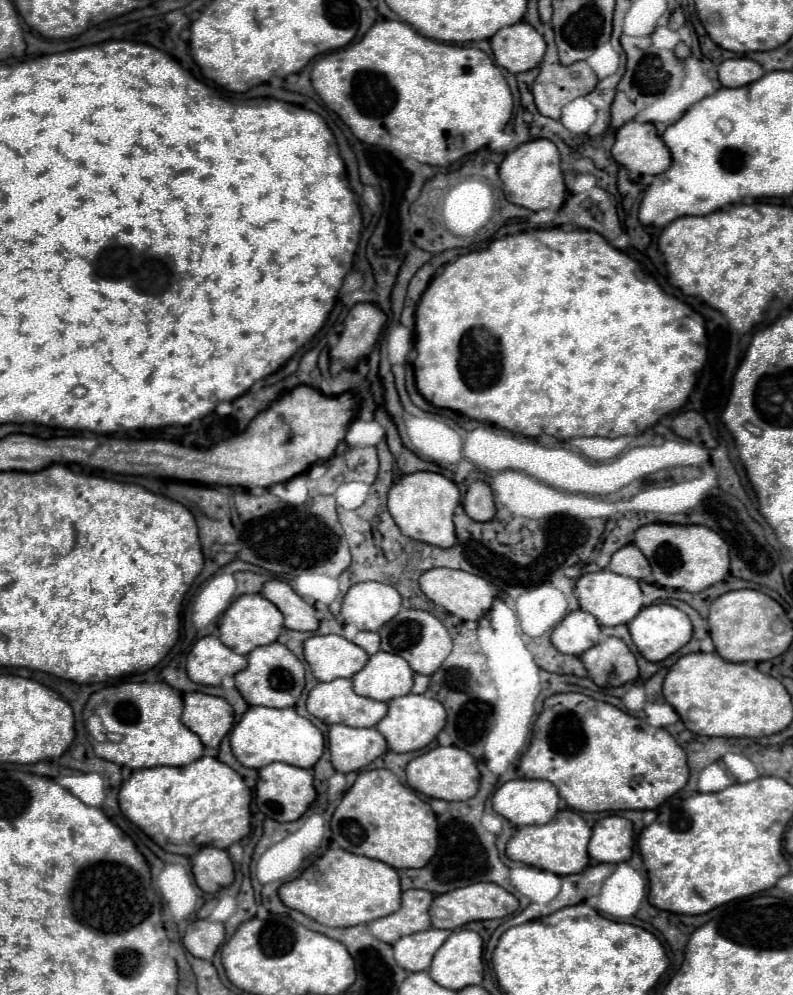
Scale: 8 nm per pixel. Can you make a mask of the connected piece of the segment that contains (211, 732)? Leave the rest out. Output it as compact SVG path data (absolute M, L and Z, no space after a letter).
M200 691L184 693L182 721L192 729L206 747L218 749L222 737L234 725L234 711L226 699Z

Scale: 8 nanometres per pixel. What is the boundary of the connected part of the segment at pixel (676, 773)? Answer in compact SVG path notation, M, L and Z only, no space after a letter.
M558 693L544 703L544 711L532 729L530 747L520 757L520 771L526 779L552 781L568 807L592 813L612 809L656 809L688 781L686 753L666 729L650 727L618 707L582 693Z

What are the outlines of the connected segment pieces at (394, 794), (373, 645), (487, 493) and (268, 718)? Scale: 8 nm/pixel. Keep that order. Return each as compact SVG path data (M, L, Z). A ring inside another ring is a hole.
M388 769L360 771L356 777L356 783L346 791L340 805L336 807L330 827L332 827L332 841L338 843L342 849L356 855L366 855L366 857L384 861L392 865L394 869L424 867L432 859L432 853L436 853L436 847L438 847L438 823L436 823L434 811L410 787L402 785L398 777Z
M358 631L354 637L354 643L360 645L368 655L374 655L380 651L380 635L374 631Z
M474 481L464 495L464 509L474 521L492 521L496 515L496 503L492 489L484 481Z
M248 707L248 711L242 715L242 719L234 725L230 733L230 747L234 757L250 769L262 769L264 765L274 761L310 769L322 757L324 737L318 727L314 727L306 717L300 717L292 707Z

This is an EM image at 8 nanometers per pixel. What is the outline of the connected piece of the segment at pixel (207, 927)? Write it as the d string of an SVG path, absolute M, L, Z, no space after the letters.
M196 919L188 925L186 935L182 939L184 947L198 959L212 961L216 949L224 941L224 925L212 923L208 919Z

